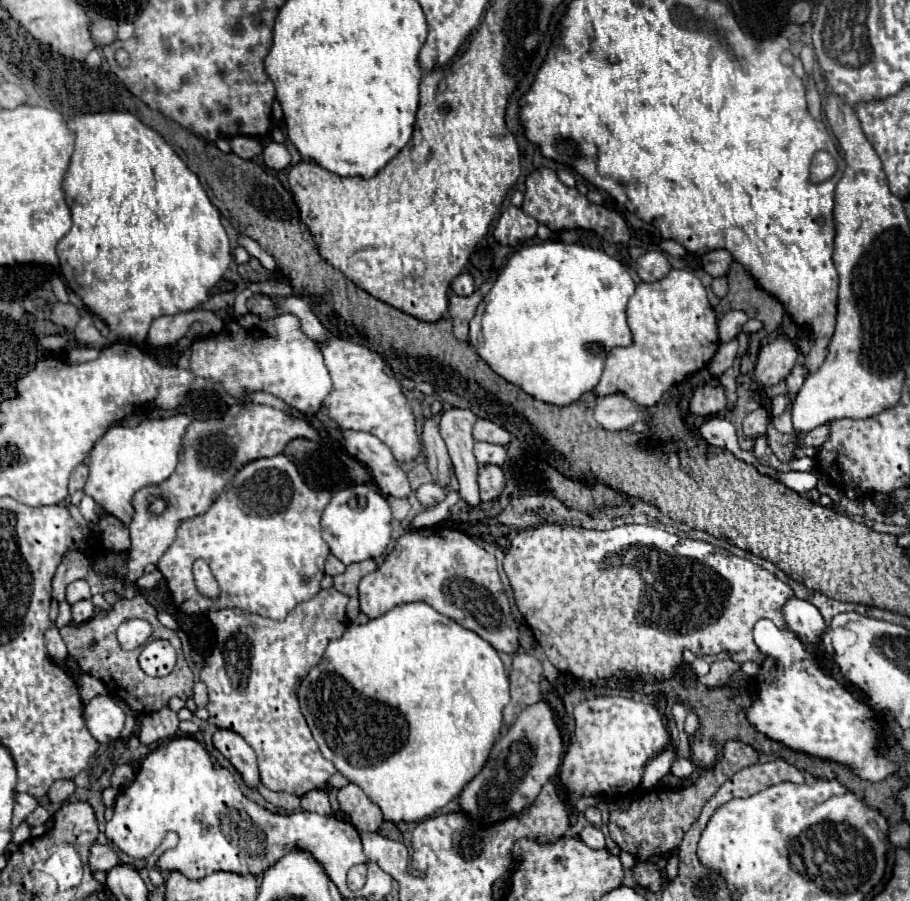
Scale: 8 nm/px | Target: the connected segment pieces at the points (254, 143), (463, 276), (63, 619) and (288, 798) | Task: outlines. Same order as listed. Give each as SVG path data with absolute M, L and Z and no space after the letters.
M238 135L230 139L230 145L232 145L232 151L242 159L252 159L262 153L261 143L256 137Z
M460 273L454 281L452 281L452 291L460 297L472 295L474 293L474 277L470 273Z
M64 601L64 603L60 603L59 606L59 615L55 621L55 626L60 629L72 622L72 615L70 610L70 603L68 601Z
M262 783L258 785L258 791L260 791L260 795L266 801L270 801L276 807L282 807L282 809L288 809L288 811L300 809L300 797L298 795L292 795L292 793L276 793L276 791L270 791L268 787L264 787Z

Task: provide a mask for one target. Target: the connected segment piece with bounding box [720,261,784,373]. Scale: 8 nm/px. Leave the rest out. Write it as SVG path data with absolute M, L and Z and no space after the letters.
M738 261L732 263L732 269L728 273L728 281L730 281L730 291L720 301L720 307L724 311L744 309L748 313L748 317L756 317L764 323L764 329L760 333L752 335L752 339L750 339L750 353L746 353L742 357L742 373L744 373L744 369L748 369L748 367L752 369L750 363L754 361L754 357L758 353L760 341L766 335L770 335L772 331L776 331L778 325L782 323L784 305L776 297L766 293L762 287L758 287L756 279Z

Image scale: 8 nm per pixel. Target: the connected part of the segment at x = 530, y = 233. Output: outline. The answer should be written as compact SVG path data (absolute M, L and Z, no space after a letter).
M512 207L510 211L504 211L498 219L496 231L494 231L494 239L502 245L518 245L524 243L526 239L532 239L536 235L538 223L536 219L528 217L520 207Z

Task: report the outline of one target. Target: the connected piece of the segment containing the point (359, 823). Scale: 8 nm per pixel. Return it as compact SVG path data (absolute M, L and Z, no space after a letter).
M348 783L346 787L338 789L336 797L338 797L340 809L350 817L352 825L354 825L360 833L378 831L380 823L384 821L384 819L382 819L382 813L380 813L380 809L364 795L364 791L362 791L358 785Z

